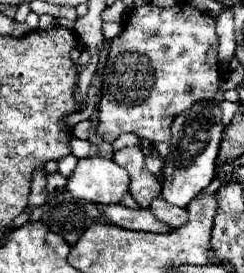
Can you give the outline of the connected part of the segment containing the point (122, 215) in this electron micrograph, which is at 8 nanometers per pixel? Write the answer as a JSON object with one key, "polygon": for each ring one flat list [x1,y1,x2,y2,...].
{"polygon":[[107,205,101,207,103,213,109,217,111,223,123,229,137,229,137,231,153,231,153,233,169,233,173,227,159,221,149,209,129,209,123,205]]}

